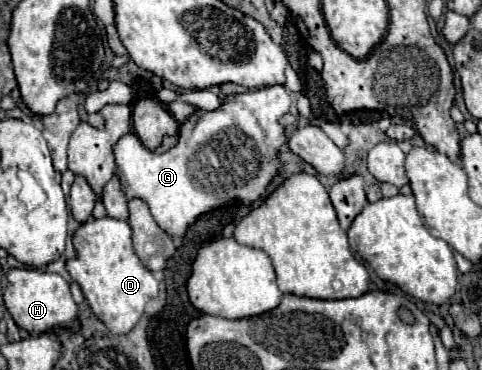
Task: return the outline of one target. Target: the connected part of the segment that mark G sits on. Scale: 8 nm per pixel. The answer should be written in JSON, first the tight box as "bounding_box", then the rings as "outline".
{"bounding_box":[114,85,290,239],"outline":[[[268,85],[268,87],[256,89],[254,93],[224,97],[222,107],[218,111],[198,111],[184,125],[180,125],[178,143],[166,153],[148,151],[134,133],[124,135],[114,147],[114,157],[118,165],[116,173],[122,177],[126,185],[126,197],[144,199],[156,223],[176,239],[184,237],[186,227],[194,223],[196,217],[202,213],[208,213],[220,205],[232,203],[234,199],[242,203],[256,201],[264,193],[266,185],[272,181],[274,173],[280,167],[276,153],[280,145],[286,143],[286,135],[278,119],[288,111],[290,111],[290,95],[284,89],[284,85]]]}

